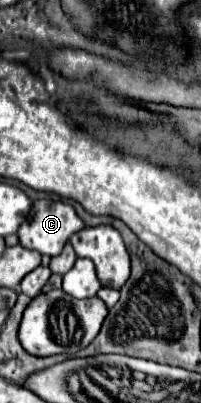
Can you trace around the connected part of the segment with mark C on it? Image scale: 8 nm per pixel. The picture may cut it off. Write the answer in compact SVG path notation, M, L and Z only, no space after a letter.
M38 200L32 206L28 220L20 226L20 244L40 254L58 256L68 238L84 228L76 210L58 200Z

